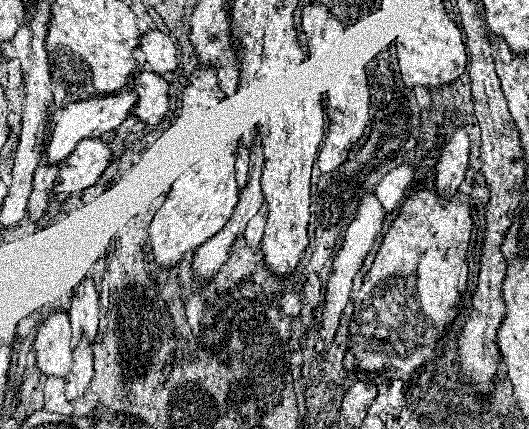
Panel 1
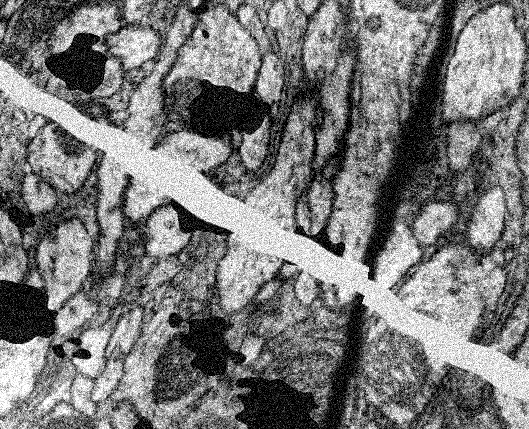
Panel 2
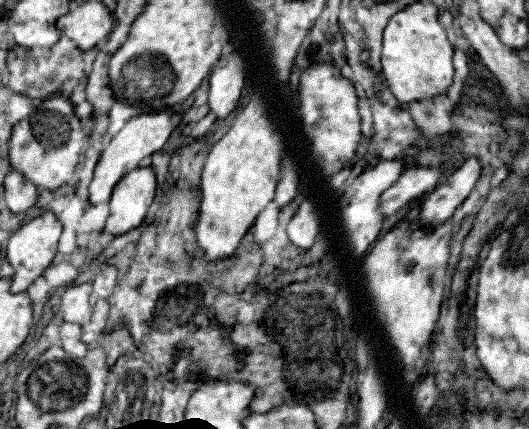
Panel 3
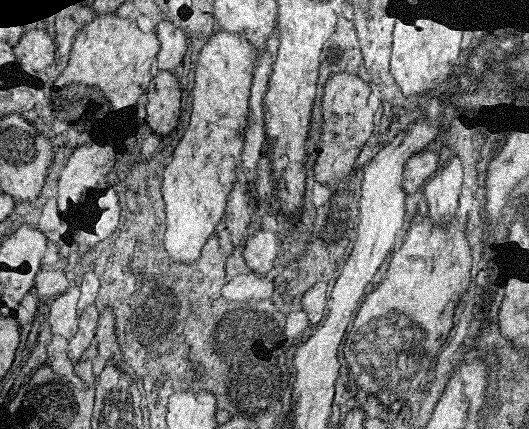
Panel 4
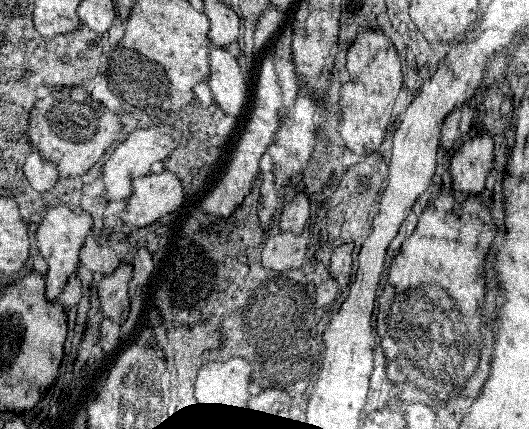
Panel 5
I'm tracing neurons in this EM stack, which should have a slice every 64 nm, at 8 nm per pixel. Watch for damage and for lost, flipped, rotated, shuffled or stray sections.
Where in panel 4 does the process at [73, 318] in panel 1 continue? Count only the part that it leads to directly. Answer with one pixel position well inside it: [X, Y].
[90, 286]

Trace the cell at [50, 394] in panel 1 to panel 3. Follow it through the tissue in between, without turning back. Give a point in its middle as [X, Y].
[72, 343]

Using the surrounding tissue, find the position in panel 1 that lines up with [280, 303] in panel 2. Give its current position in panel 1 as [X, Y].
[223, 250]

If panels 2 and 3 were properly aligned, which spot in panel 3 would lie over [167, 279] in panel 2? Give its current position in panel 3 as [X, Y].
[130, 248]

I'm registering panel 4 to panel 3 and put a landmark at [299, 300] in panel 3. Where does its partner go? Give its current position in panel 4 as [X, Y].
[248, 318]

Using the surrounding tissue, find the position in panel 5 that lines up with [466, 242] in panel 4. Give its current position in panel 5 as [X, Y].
[492, 210]

